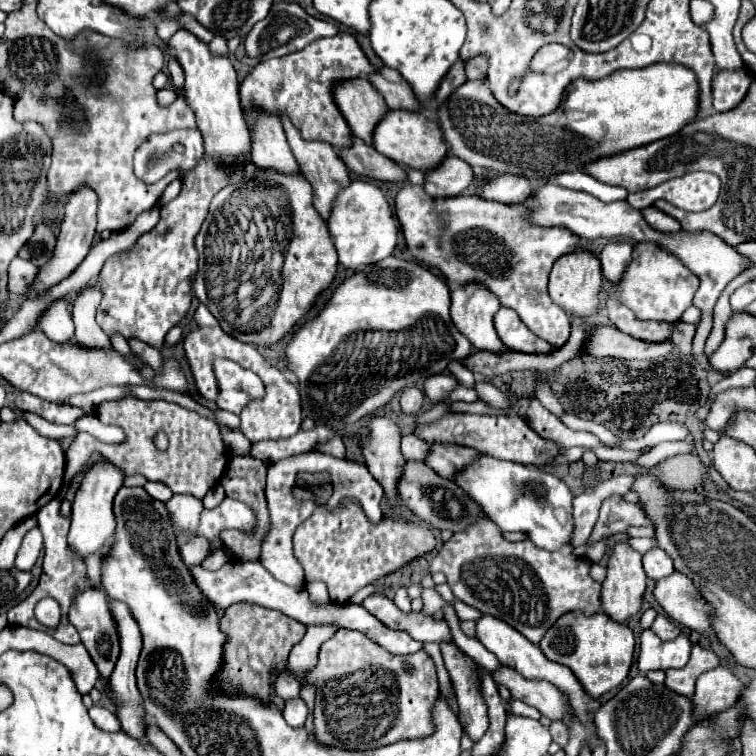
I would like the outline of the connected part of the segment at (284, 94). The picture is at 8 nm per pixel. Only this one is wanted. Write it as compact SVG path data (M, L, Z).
M339 33L329 39L317 39L301 51L257 63L239 85L241 109L247 111L249 107L253 107L273 113L275 117L287 115L291 123L299 129L303 139L325 141L335 149L351 147L353 133L333 99L333 89L341 81L359 77L367 79L375 71L379 69L369 63L367 55L351 33Z

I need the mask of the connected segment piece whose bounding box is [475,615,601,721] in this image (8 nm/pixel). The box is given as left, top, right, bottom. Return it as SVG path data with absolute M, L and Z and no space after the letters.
M481 615L475 623L477 623L477 639L499 659L501 665L507 665L507 667L519 671L519 673L521 673L523 677L527 677L527 679L545 679L545 681L553 683L557 689L567 691L567 693L571 695L571 697L569 697L571 707L577 711L579 719L587 721L587 719L593 717L593 713L601 707L599 701L587 697L587 693L583 691L581 683L577 681L577 677L573 675L573 671L571 671L569 667L563 667L563 665L559 665L559 663L549 661L535 643L531 643L529 639L525 639L525 637L523 637L519 631L515 631L511 625L495 619L493 615Z

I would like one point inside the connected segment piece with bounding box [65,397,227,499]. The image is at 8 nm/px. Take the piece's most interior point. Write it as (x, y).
(195, 460)

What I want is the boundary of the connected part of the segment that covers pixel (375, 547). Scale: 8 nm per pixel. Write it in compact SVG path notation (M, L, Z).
M318 503L315 513L299 525L293 537L295 557L305 569L305 579L321 579L329 587L333 603L345 603L361 587L385 577L391 571L403 567L411 559L435 549L435 535L431 529L407 521L401 515L385 515L379 523L365 519L359 503L339 503L335 509L327 509Z

